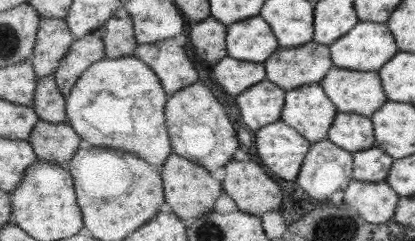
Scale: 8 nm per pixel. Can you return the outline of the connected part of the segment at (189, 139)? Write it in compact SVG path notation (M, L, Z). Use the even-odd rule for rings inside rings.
M195 83L170 96L166 117L174 151L195 160L195 163L203 164L209 171L214 172L230 165L235 159L235 153L241 148L235 123L225 113L223 103L217 101L211 87L205 83Z

